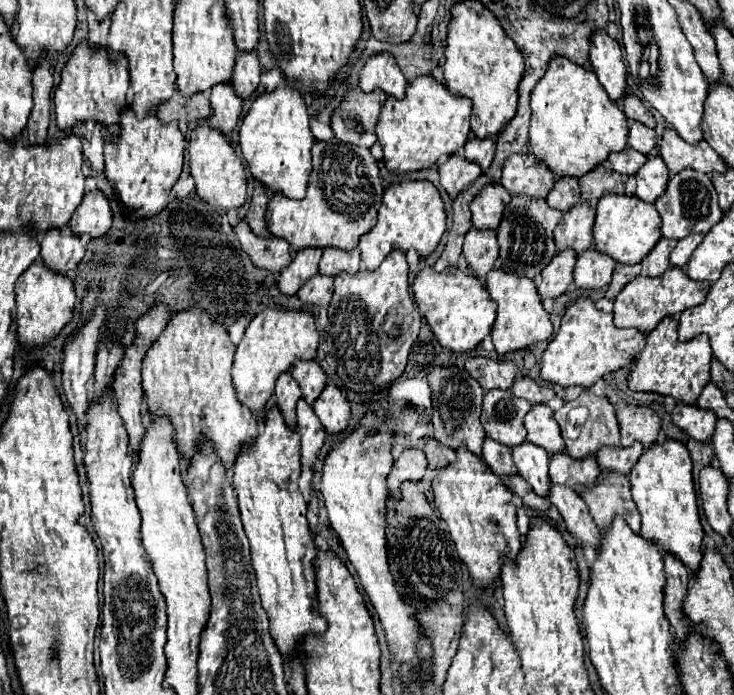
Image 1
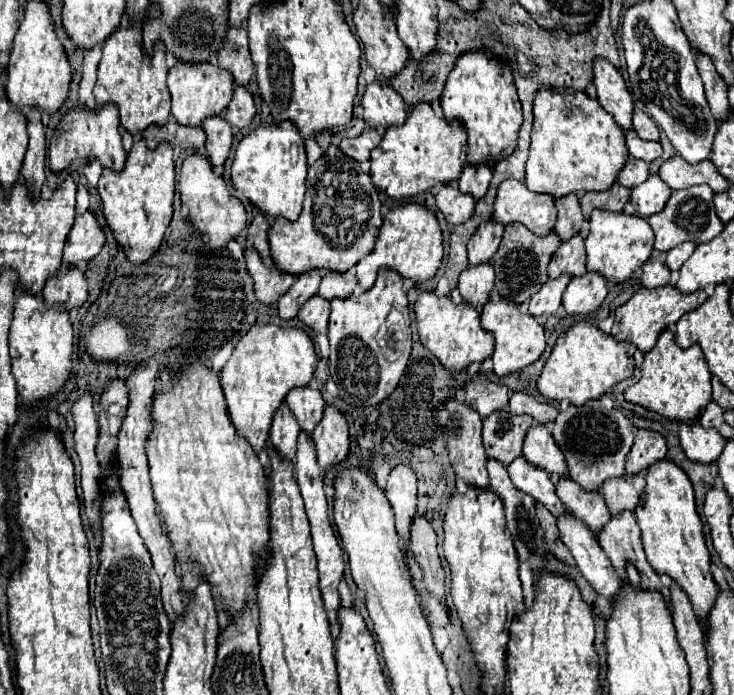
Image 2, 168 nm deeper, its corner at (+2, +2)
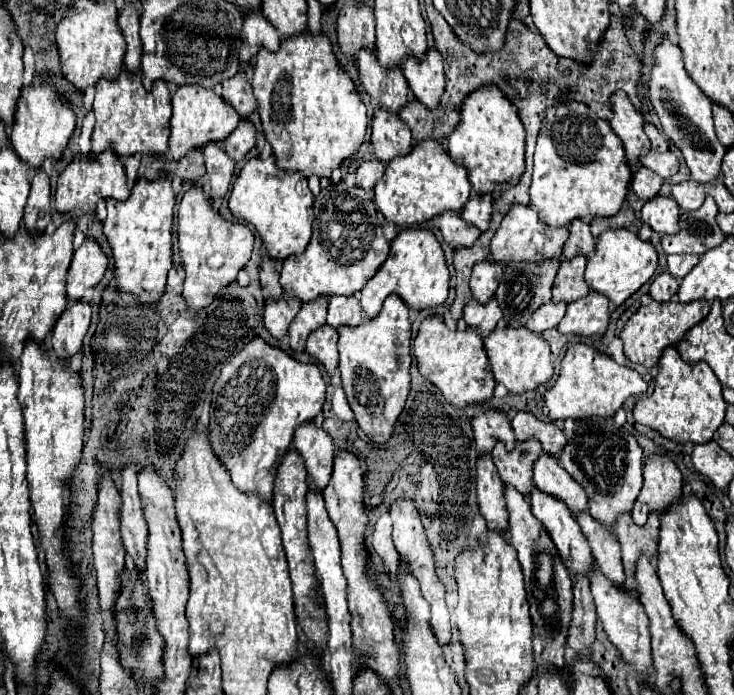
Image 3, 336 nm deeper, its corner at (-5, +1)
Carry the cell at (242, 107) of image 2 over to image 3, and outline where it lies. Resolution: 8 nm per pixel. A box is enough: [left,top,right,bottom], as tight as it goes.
[223,118,257,162]

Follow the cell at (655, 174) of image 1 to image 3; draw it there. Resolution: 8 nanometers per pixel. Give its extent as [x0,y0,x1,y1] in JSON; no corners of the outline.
[641,196,681,234]

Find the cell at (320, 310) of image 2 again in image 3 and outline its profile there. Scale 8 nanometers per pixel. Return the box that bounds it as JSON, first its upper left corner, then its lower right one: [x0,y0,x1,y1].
[307,324,337,372]

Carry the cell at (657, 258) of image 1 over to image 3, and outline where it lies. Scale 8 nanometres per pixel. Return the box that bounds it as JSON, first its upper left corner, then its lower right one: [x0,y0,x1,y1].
[649,272,679,302]

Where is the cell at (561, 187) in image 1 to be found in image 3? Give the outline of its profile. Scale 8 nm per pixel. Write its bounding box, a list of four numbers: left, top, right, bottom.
[563,218,595,258]

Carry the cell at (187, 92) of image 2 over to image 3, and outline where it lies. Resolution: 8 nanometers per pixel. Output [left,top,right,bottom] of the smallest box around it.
[169,84,241,160]

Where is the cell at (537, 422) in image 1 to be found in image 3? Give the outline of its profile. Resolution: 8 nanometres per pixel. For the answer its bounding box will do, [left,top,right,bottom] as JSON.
[533,454,587,514]

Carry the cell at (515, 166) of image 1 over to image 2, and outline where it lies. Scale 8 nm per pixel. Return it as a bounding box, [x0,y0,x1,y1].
[494,181,556,237]

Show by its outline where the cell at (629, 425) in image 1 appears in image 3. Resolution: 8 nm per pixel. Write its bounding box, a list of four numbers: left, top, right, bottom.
[631,456,683,526]

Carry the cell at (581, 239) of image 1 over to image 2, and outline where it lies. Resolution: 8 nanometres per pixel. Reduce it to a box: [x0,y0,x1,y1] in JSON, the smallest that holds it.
[548,235,586,279]

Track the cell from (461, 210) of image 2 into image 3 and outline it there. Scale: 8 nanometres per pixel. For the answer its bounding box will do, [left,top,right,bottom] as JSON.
[439,210,481,248]

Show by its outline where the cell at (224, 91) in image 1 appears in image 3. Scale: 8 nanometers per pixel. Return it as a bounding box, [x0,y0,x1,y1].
[203,142,235,200]

